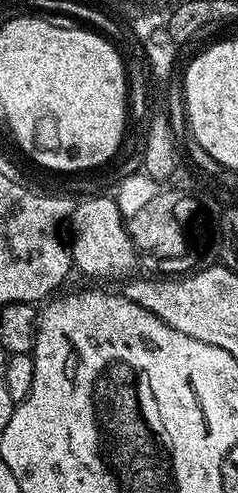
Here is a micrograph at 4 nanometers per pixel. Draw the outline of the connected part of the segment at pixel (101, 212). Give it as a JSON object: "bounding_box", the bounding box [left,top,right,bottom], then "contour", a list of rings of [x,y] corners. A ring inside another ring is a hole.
{"bounding_box":[70,196,138,277],"contour":[[[115,196],[88,197],[77,204],[70,214],[72,264],[88,277],[120,277],[128,273],[138,262],[138,254],[132,247],[126,218],[120,213]]]}

